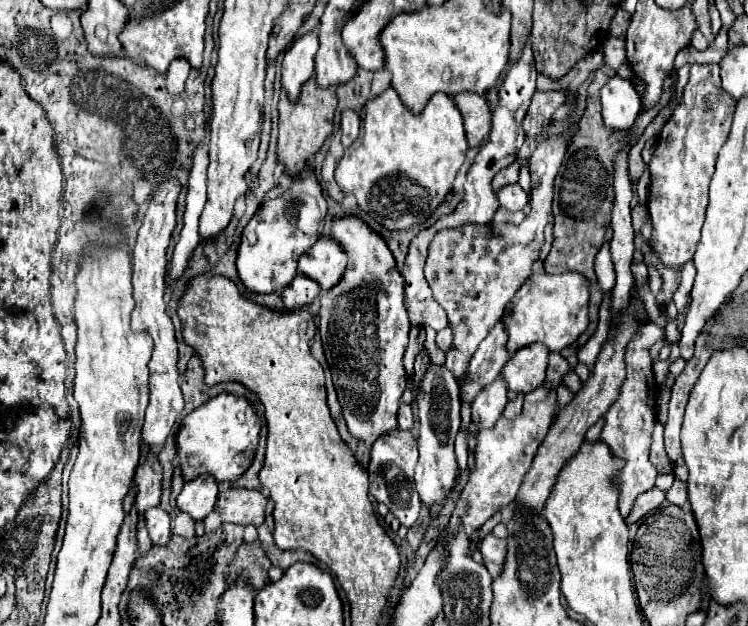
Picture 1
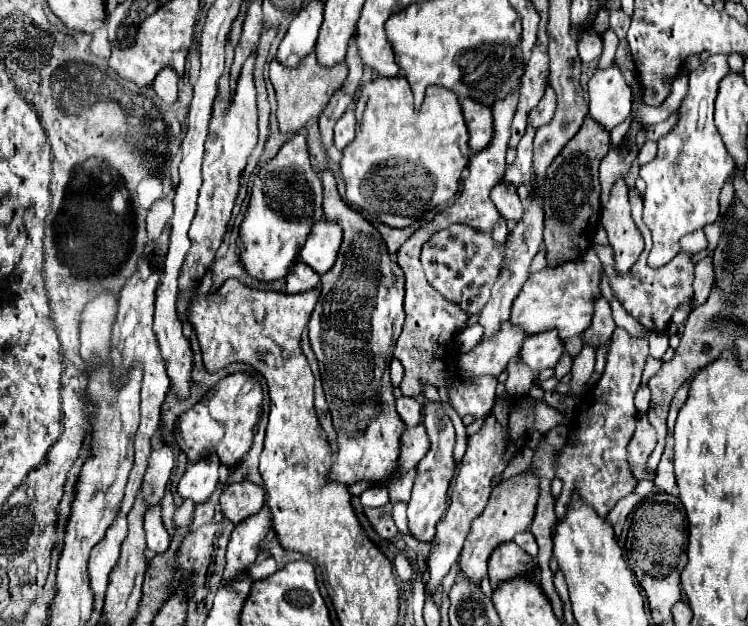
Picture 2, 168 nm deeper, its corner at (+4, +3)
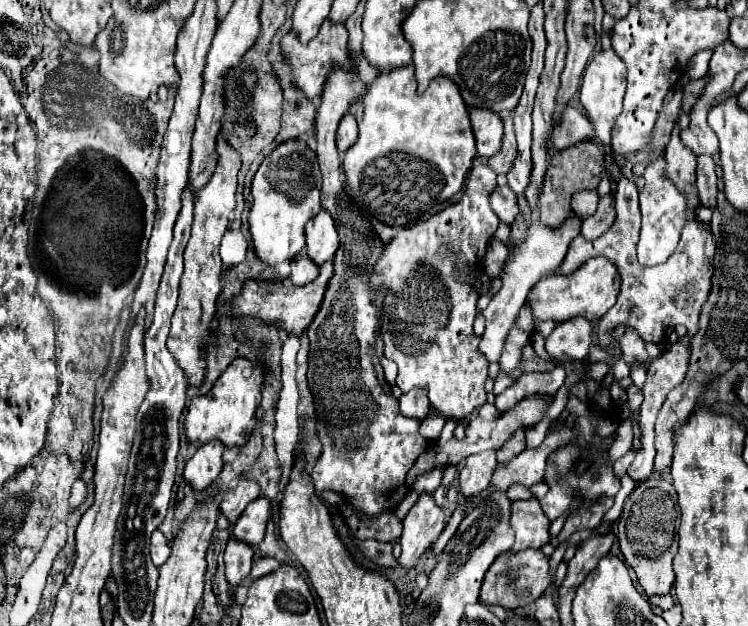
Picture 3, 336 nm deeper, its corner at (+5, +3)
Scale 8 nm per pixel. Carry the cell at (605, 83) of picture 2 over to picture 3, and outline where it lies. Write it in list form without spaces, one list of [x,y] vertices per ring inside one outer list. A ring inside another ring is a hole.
[[[601,49],[593,55],[593,59],[589,61],[585,75],[581,79],[581,93],[579,93],[581,105],[585,107],[591,123],[593,123],[595,135],[603,141],[603,145],[609,145],[613,121],[623,109],[623,95],[625,95],[625,81],[627,81],[625,75],[627,75],[625,63],[619,59],[619,55],[613,49]]]

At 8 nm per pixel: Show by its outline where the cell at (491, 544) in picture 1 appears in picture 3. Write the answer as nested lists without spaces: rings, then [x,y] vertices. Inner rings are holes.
[[[521,551],[521,553],[503,553],[495,559],[491,569],[485,573],[479,601],[489,605],[501,605],[503,609],[519,609],[531,605],[535,599],[539,599],[545,589],[551,585],[551,569],[549,569],[549,557],[541,551]]]

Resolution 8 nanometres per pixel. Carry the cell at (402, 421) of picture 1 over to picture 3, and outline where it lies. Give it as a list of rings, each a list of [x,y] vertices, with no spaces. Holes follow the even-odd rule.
[[[411,389],[411,393],[403,393],[399,397],[399,409],[405,417],[423,419],[429,413],[429,401],[427,401],[427,389]]]

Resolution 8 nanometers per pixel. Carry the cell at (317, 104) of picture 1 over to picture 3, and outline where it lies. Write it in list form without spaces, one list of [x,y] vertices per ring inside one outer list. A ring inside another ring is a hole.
[[[325,19],[317,37],[311,41],[311,43],[299,43],[297,39],[297,33],[295,31],[289,31],[283,39],[281,39],[281,45],[283,45],[283,51],[285,51],[285,57],[287,61],[291,63],[293,67],[293,75],[295,75],[295,83],[305,91],[305,95],[309,99],[315,99],[315,97],[321,97],[323,93],[323,87],[325,87],[325,81],[327,81],[327,75],[331,73],[331,67],[333,63],[345,63],[347,61],[347,29],[345,25],[335,25],[333,21]]]

